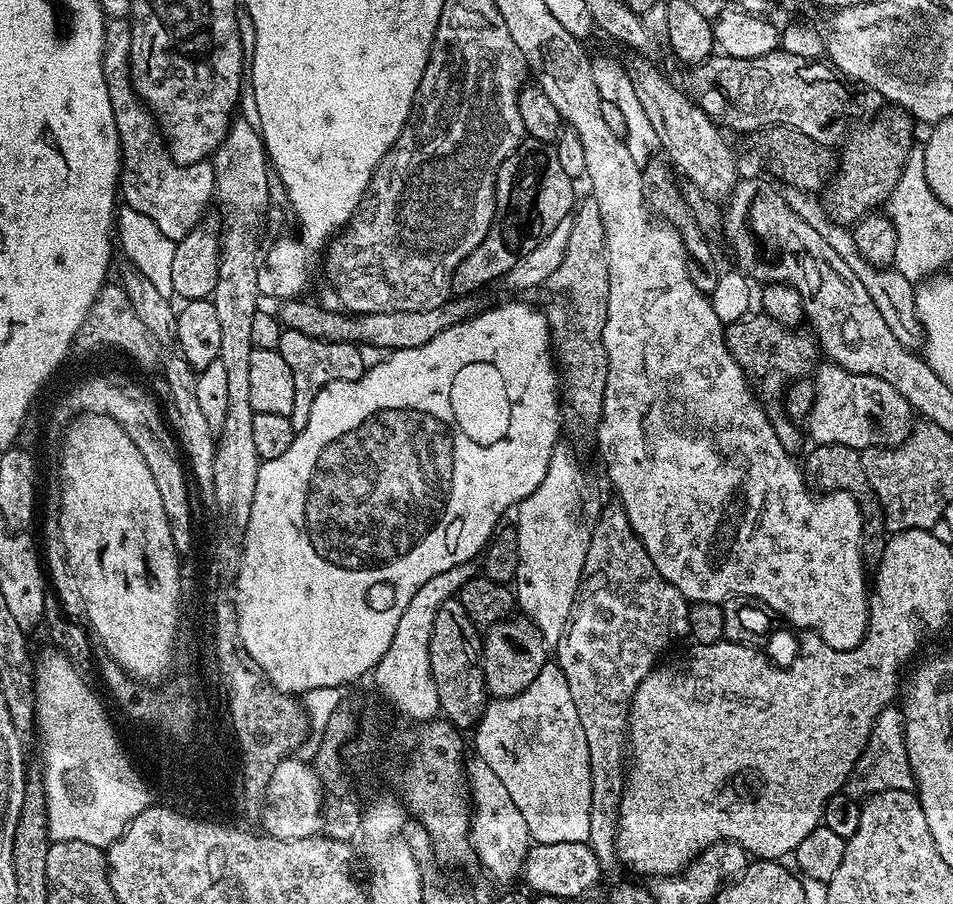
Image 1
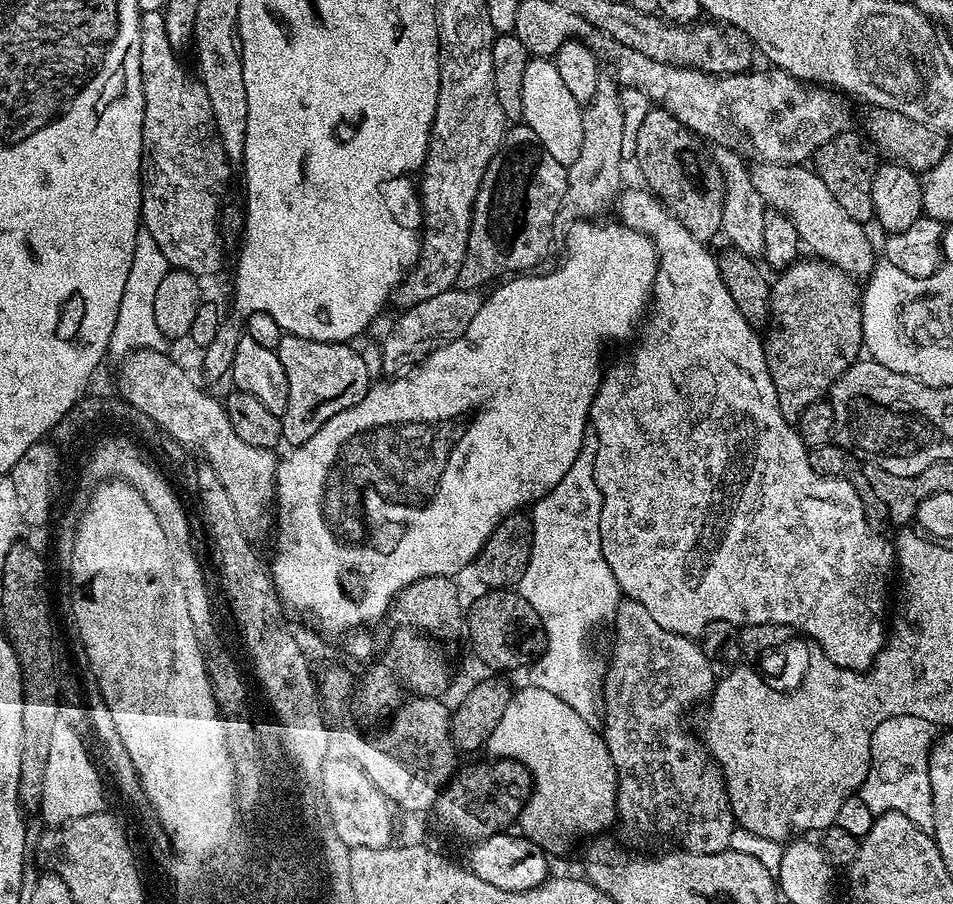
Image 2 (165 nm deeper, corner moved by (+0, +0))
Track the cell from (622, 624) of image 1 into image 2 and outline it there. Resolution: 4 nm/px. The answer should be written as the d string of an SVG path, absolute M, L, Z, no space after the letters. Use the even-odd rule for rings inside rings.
M627 598L621 599L619 606L616 608L616 618L614 621L616 633L612 636L612 661L609 659L606 664L604 673L604 687L602 689L602 735L604 741L608 744L610 750L610 758L614 762L617 773L621 777L629 776L631 783L644 784L644 788L648 788L648 792L652 792L652 796L640 796L635 790L628 792L621 791L618 796L618 812L621 817L629 816L634 824L648 824L648 834L660 836L669 836L672 840L677 840L679 847L685 852L696 852L698 854L718 854L731 849L731 836L737 830L737 822L732 813L732 807L728 801L728 791L724 785L724 776L720 773L720 768L715 760L708 755L707 748L699 739L696 740L690 733L684 729L684 719L688 716L688 711L695 704L703 705L711 696L713 688L716 686L718 679L717 673L714 671L711 662L706 658L704 651L700 649L699 643L693 637L683 636L682 634L674 634L670 630L666 630L662 626L658 626L658 622L654 622L654 618L650 618L650 614L638 602Z

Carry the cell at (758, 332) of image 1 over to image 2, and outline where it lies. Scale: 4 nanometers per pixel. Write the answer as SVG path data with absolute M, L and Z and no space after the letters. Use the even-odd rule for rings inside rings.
M819 258L797 259L795 264L783 269L777 280L771 281L770 325L768 337L763 337L764 357L778 394L778 406L786 419L799 421L802 410L810 402L825 399L831 393L832 383L861 355L864 348L862 330L862 288L851 275L830 261Z

